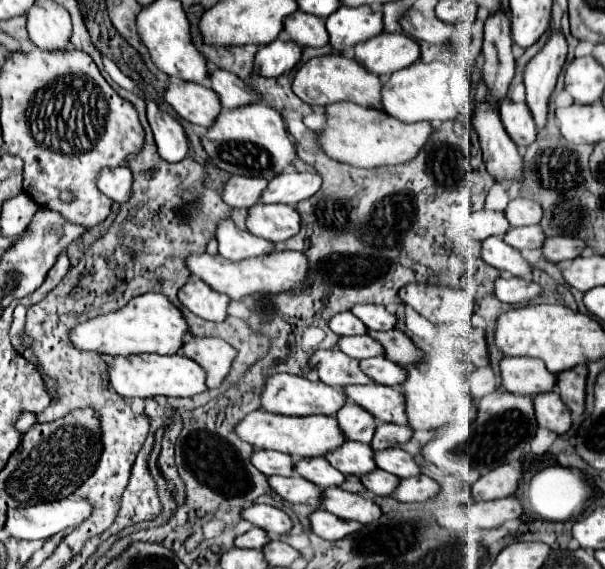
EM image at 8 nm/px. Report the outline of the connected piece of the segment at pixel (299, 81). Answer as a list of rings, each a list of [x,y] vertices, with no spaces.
[[[329,54],[321,58],[311,58],[305,62],[293,80],[293,92],[311,106],[329,106],[333,102],[355,102],[369,108],[381,108],[381,80],[373,72],[367,72],[357,60],[345,58],[341,54]]]

